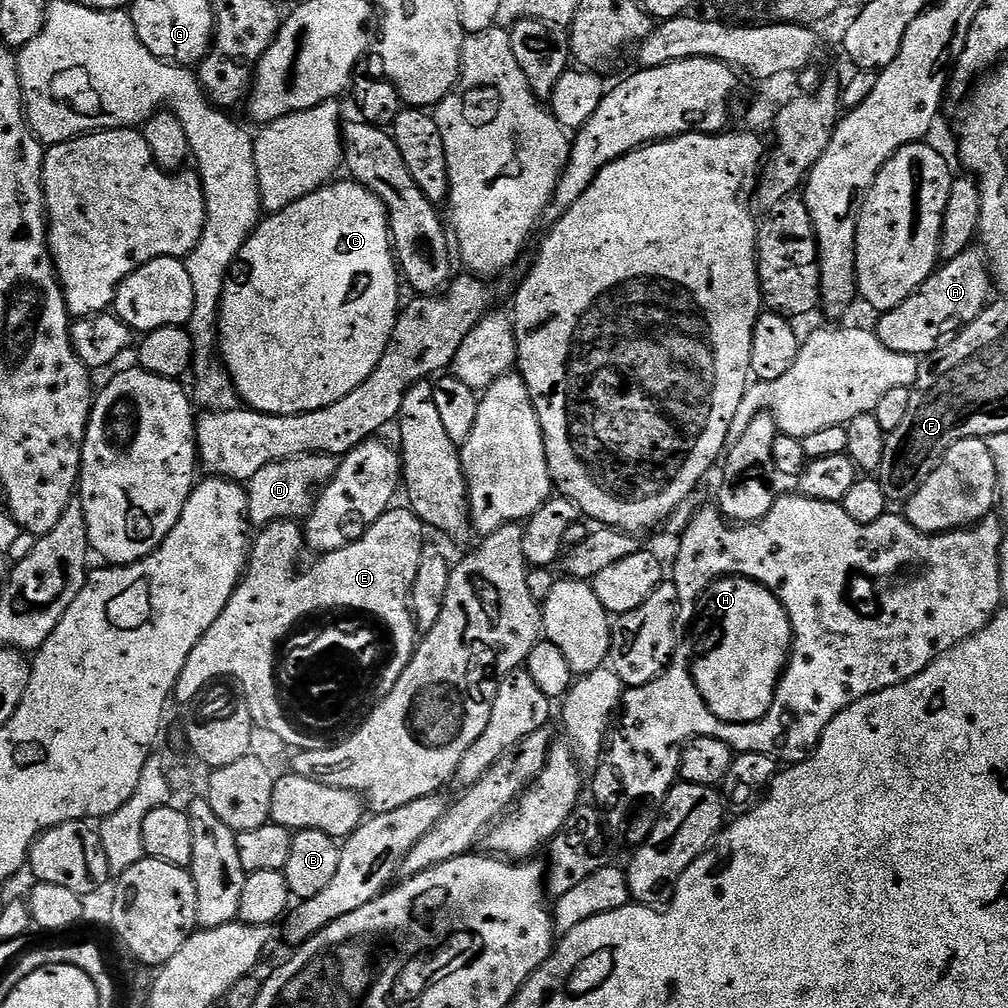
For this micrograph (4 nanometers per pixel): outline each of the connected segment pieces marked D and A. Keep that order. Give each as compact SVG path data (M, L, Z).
M309 454L295 456L289 460L279 460L270 466L262 466L262 470L258 470L258 474L254 474L254 478L246 484L249 521L253 525L263 526L271 524L274 520L303 517L314 493L327 484L336 473L337 463L335 456Z
M973 246L958 254L958 258L943 261L906 302L894 306L894 310L879 313L877 320L880 321L874 325L876 337L886 350L926 357L937 352L943 344L949 344L960 329L980 317L990 303L988 295L991 292L994 292L994 281L987 255Z

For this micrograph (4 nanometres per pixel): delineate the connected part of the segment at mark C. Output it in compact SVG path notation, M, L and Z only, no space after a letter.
M351 178L343 179L325 184L323 188L306 194L306 198L298 198L298 202L286 206L286 210L265 215L236 255L236 260L230 266L227 278L224 279L220 317L216 323L218 355L234 382L236 393L253 412L289 416L334 406L334 402L339 402L342 398L346 398L346 394L358 390L358 386L362 386L362 382L366 382L366 378L374 374L378 362L388 349L388 343L392 340L396 318L402 311L402 299L400 300L402 277L398 271L396 253L392 251L388 215L382 201L369 188L362 187Z

